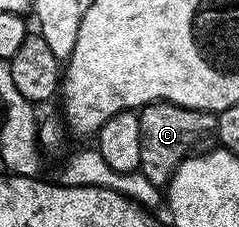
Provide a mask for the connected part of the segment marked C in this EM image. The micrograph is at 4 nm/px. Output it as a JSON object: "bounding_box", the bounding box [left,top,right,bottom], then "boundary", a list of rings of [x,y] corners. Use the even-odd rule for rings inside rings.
{"bounding_box":[139,101,218,187],"boundary":[[[152,101],[139,110],[141,118],[141,146],[139,163],[141,172],[158,187],[168,186],[171,175],[183,163],[183,159],[195,153],[208,153],[218,144],[218,114],[208,113],[202,109],[184,109],[170,101]]]}

